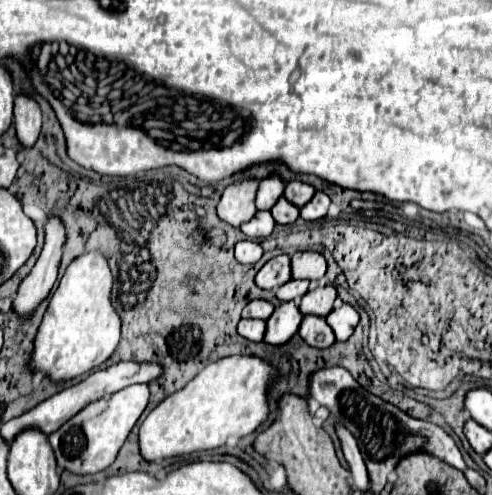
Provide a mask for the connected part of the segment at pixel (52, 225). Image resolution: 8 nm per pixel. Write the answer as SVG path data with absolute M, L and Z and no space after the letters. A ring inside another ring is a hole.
M50 218L46 222L46 244L42 248L40 258L36 260L32 272L22 280L18 288L18 296L14 300L14 310L20 316L28 316L34 308L48 296L56 282L62 244L66 240L64 228L58 218Z

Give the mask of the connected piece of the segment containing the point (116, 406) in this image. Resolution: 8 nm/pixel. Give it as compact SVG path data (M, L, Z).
M134 384L108 398L88 404L82 412L78 412L72 420L68 420L60 430L48 436L58 466L76 476L98 474L106 470L116 460L118 450L122 448L136 420L144 412L148 404L148 396L150 392L146 384Z

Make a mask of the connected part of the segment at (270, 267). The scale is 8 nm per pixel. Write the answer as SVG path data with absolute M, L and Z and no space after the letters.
M282 254L282 256L276 256L276 258L268 260L260 268L260 272L256 274L256 284L264 290L272 290L272 288L278 288L278 286L286 284L290 278L292 278L292 274L290 274L290 256Z

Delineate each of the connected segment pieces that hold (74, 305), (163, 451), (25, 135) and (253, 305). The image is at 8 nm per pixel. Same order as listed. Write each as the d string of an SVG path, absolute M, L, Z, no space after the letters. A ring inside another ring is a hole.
M100 252L78 256L64 272L56 292L50 298L48 310L38 326L34 350L28 360L28 370L42 374L52 382L66 382L102 366L118 346L120 318L110 304L112 272Z
M226 356L208 364L182 390L160 402L140 426L140 452L150 462L212 450L228 438L252 434L268 420L268 388L278 380L280 368L258 356Z
M18 94L14 100L14 126L18 142L24 148L32 148L40 136L40 108L26 94Z
M252 300L252 302L248 302L246 308L242 310L242 318L268 320L272 312L274 312L274 306L272 306L268 300Z

